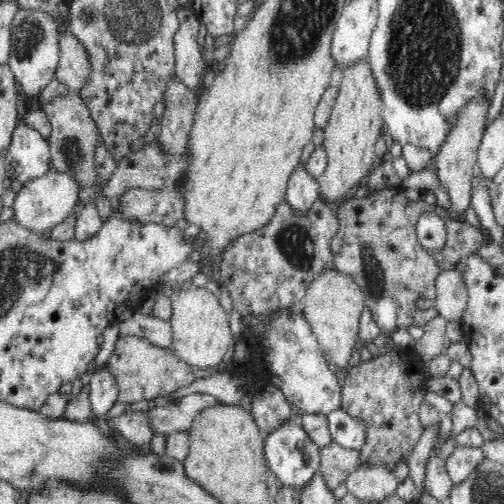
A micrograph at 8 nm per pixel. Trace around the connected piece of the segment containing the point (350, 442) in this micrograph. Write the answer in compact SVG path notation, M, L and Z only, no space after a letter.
M344 409L332 410L326 415L331 439L342 449L360 451L366 440L366 425L361 416L350 416Z

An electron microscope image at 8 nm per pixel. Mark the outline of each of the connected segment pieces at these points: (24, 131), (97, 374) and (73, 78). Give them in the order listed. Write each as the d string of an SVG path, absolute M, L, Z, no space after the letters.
M27 115L14 127L12 130L12 136L9 138L9 146L5 150L4 164L7 170L8 177L12 180L18 180L23 185L25 181L32 180L33 177L40 177L44 174L50 166L51 162L51 150L48 149L48 143L46 139L34 128L30 128L24 119Z
M104 364L97 371L92 370L92 379L89 385L91 418L102 418L119 400L116 376L110 373L107 365Z
M68 28L60 36L59 61L55 77L65 84L70 92L80 92L89 79L89 60L86 49Z

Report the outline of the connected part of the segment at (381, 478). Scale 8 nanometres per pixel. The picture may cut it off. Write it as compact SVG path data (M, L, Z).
M359 464L345 480L347 490L362 499L377 501L390 493L398 492L398 480L394 471L386 465Z

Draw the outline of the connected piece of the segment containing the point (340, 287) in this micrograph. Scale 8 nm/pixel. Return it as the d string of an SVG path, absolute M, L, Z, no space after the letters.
M335 268L322 269L309 282L300 307L323 353L338 366L340 373L346 371L352 352L358 347L359 321L366 309L365 294L359 285L347 273L338 272Z

